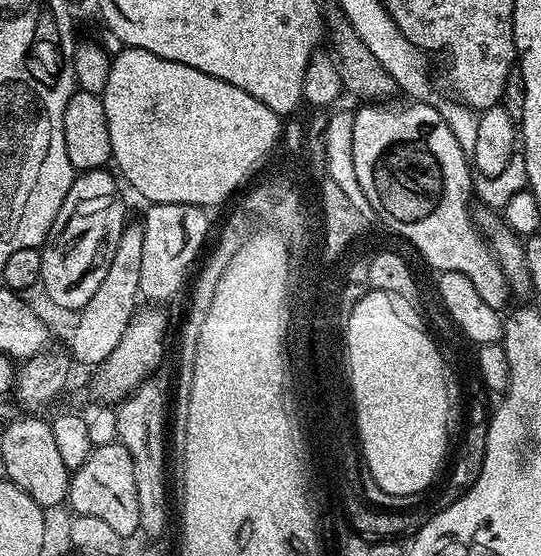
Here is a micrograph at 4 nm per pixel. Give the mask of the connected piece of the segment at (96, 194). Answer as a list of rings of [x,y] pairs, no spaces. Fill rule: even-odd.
[[[106,167],[88,169],[75,176],[68,195],[64,195],[64,203],[60,203],[60,211],[56,211],[46,243],[41,246],[41,288],[46,288],[47,299],[62,309],[83,309],[99,289],[116,255],[121,233],[128,224],[119,182],[110,171]]]

